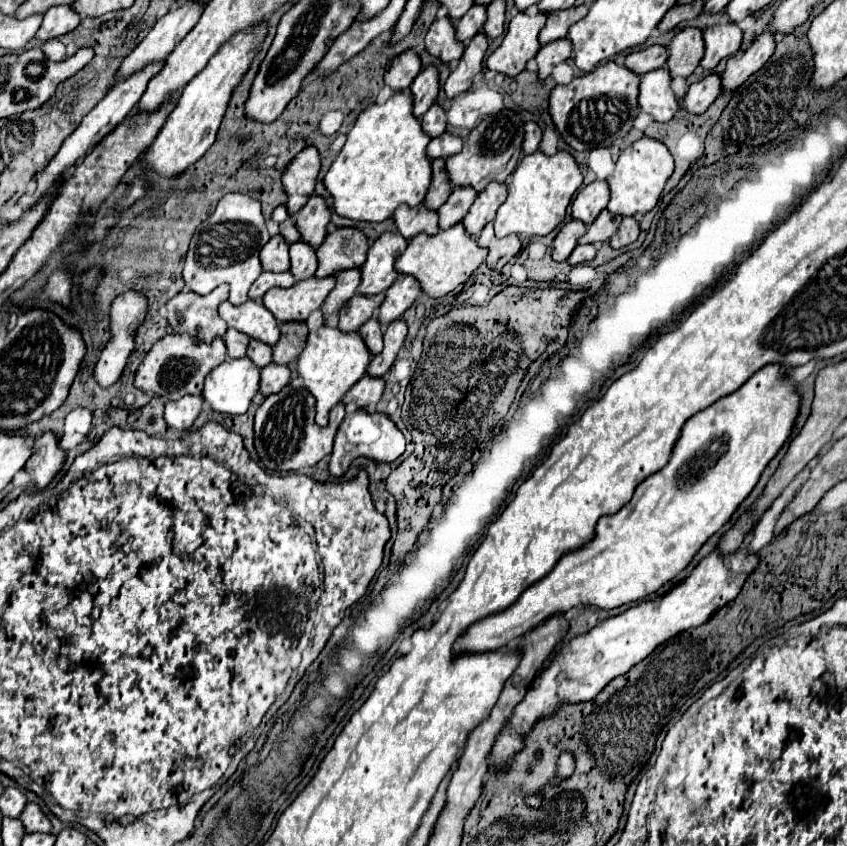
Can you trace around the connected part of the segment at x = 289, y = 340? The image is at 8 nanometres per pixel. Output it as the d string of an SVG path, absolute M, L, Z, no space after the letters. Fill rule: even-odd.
M285 322L281 324L281 338L273 346L275 364L293 364L307 344L307 322Z

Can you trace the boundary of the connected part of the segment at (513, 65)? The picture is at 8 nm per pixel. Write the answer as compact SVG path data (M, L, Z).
M519 12L517 16L513 16L503 44L487 58L487 68L503 72L507 76L517 76L519 72L523 72L527 60L533 58L541 48L537 36L545 22L545 12L537 12L533 16L529 16L527 12Z

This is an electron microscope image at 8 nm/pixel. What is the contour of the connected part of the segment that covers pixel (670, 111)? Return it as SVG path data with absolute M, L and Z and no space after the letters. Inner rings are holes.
M667 68L653 70L641 78L639 106L643 112L653 114L657 122L671 120L681 108L681 102L671 90L671 74Z

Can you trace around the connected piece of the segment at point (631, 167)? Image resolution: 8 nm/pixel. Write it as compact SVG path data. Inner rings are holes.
M641 138L633 142L629 148L625 148L615 164L615 172L607 178L611 188L611 200L607 204L609 212L621 214L621 216L635 216L635 214L647 214L655 208L659 202L659 196L663 192L665 182L673 174L673 156L665 148L663 142L655 138Z

